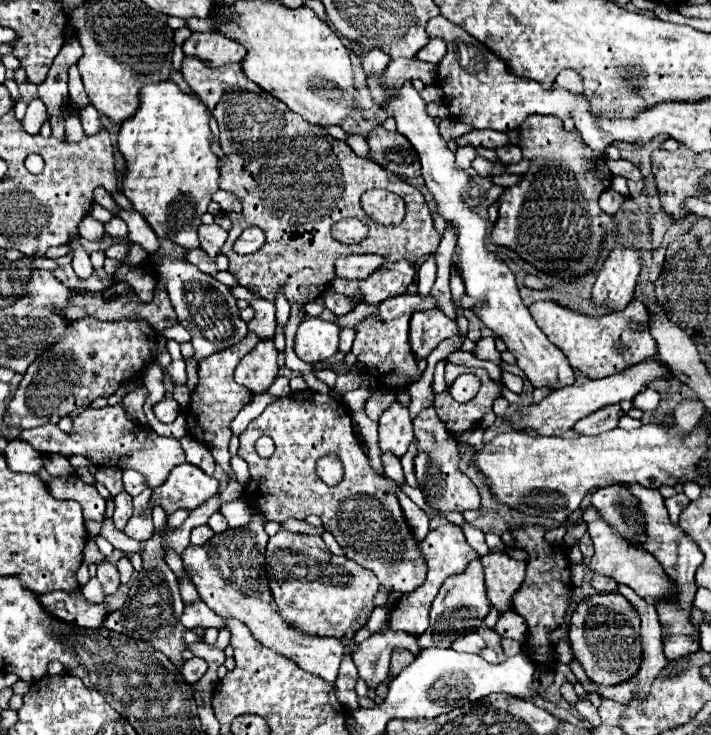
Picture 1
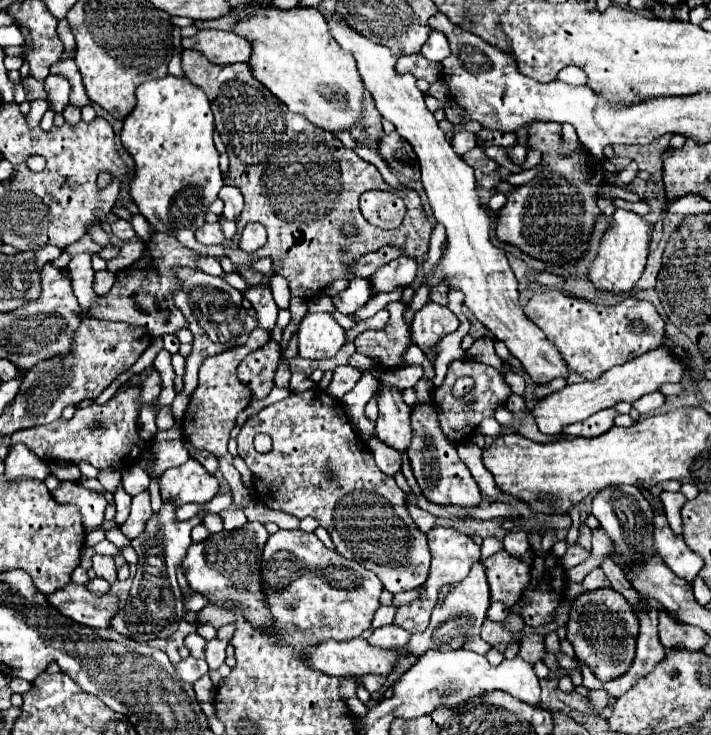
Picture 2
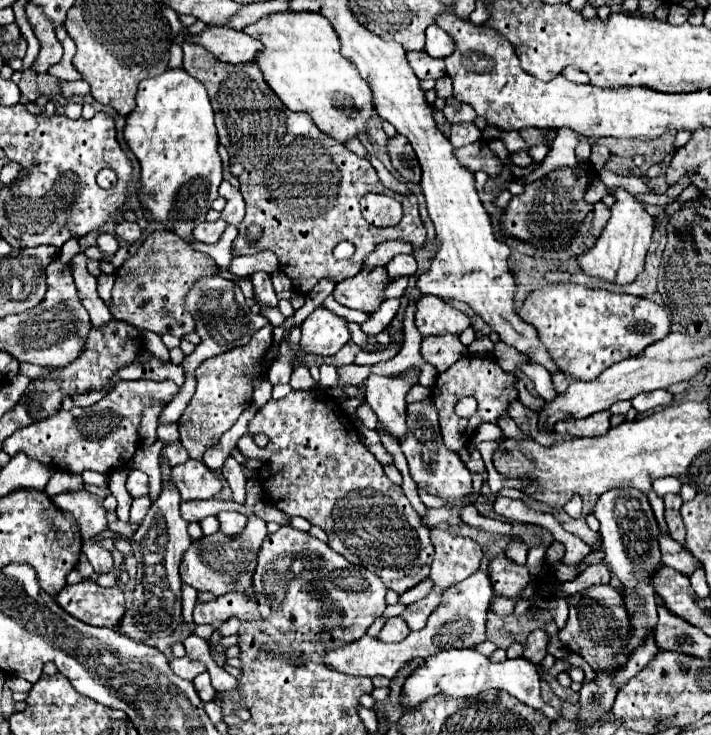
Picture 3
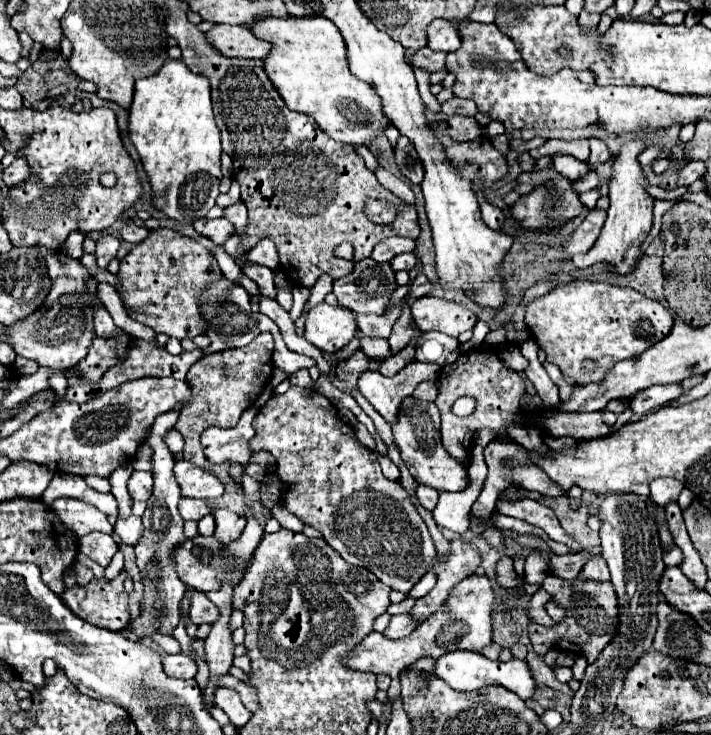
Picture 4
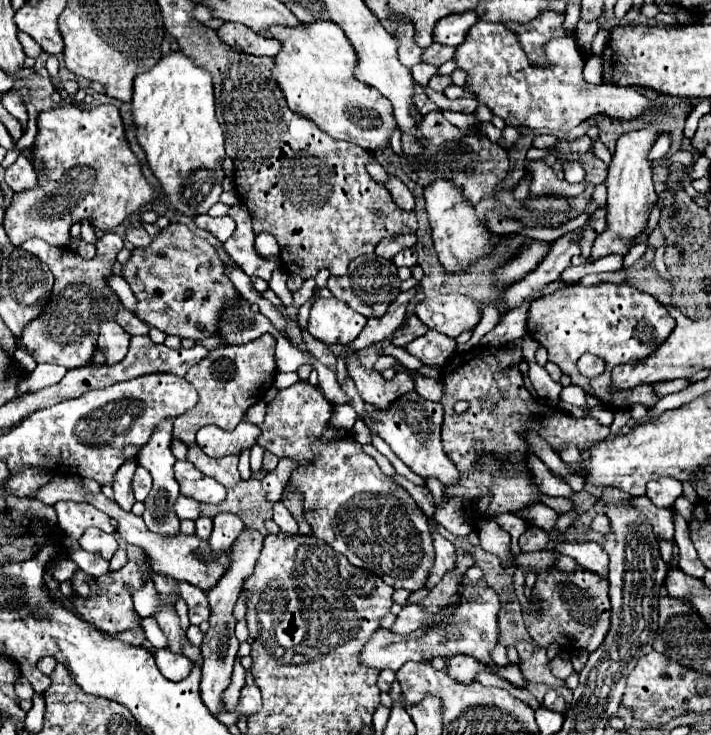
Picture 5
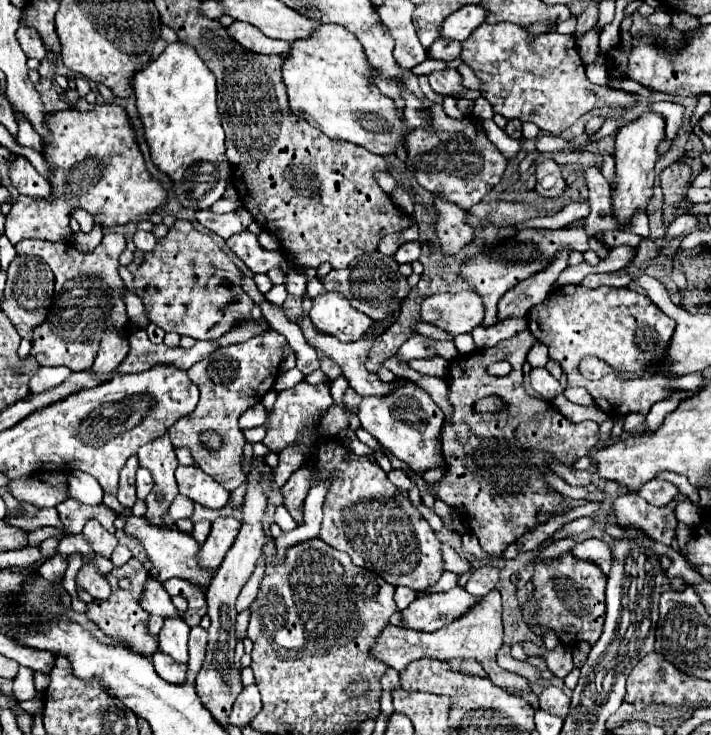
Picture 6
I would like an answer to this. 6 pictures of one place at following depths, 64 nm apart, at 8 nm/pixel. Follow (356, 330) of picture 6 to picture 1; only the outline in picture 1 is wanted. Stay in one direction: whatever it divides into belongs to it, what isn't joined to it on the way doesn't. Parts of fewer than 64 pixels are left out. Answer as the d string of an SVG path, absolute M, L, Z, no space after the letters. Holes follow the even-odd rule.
M308 318L296 330L294 352L300 360L308 364L328 360L338 350L338 334L340 328L334 322Z

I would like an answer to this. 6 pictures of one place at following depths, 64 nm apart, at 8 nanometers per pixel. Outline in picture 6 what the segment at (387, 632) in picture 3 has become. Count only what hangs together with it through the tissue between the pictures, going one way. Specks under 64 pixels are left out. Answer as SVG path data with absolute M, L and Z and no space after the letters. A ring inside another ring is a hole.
M456 586L448 592L430 594L414 600L404 608L400 628L412 628L420 632L434 632L462 616L470 606L480 602L480 596L468 594L464 588Z

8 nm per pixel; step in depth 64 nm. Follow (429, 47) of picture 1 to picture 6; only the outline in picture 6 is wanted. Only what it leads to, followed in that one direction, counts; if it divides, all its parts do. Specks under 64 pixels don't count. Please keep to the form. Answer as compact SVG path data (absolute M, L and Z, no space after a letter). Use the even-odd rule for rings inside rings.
M464 6L456 14L450 14L440 28L440 36L446 40L464 42L474 28L484 22L484 8L482 6Z

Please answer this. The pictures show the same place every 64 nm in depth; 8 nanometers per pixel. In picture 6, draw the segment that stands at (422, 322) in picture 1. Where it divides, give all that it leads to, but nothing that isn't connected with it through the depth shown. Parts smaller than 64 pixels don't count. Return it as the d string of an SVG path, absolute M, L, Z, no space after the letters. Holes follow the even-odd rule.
M472 290L458 294L434 294L422 300L420 316L424 322L438 326L452 336L466 334L484 320L482 296Z

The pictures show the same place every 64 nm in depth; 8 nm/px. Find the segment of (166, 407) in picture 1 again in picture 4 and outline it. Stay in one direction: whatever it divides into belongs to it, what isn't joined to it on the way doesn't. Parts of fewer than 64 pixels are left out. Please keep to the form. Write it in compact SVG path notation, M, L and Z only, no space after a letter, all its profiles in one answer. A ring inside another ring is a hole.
M174 428L164 436L164 442L166 442L166 446L170 448L170 452L174 452L174 454L184 448L184 438L180 438L180 434L178 434Z

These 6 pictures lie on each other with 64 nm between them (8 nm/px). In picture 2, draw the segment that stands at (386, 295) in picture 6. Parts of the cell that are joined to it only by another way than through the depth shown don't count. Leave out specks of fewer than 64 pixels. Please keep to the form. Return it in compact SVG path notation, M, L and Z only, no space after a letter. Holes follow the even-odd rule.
M354 278L350 280L350 286L344 292L338 292L336 296L332 296L332 304L336 306L338 312L352 314L370 300L370 292L372 292L370 280Z

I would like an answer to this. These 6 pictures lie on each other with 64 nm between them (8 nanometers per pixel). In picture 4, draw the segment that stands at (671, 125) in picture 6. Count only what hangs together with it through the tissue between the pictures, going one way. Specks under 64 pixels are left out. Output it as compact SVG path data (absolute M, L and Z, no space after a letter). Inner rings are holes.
M661 146L648 147L638 156L638 162L641 164L641 166L650 165L658 159L661 152Z

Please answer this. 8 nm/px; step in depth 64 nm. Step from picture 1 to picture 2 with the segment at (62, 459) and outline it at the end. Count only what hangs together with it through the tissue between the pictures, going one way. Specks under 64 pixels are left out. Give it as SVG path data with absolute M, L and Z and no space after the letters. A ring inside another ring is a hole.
M62 460L51 462L50 471L62 481L78 481L81 477L81 472L75 464Z

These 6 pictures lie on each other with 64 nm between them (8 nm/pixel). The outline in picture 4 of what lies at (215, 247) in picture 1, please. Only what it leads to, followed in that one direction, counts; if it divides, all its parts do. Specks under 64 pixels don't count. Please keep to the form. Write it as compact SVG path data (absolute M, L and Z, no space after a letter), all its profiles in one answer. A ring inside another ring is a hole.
M200 218L194 222L194 230L200 236L210 238L214 244L224 244L228 240L228 236L234 232L234 226L226 218L216 218L216 220Z

